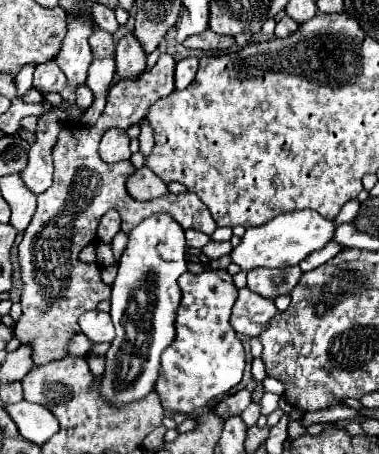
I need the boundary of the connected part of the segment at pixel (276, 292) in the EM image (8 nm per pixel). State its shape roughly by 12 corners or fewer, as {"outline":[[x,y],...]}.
{"outline":[[253,269],[247,287],[265,299],[291,295],[301,269]]}

